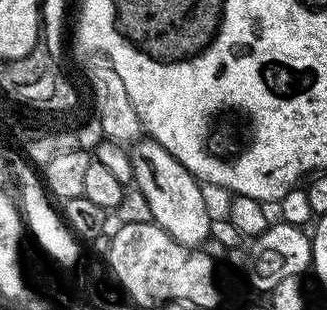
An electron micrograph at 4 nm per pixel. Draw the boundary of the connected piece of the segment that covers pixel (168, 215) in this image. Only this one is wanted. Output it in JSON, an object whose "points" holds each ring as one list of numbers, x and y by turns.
{"points":[[145,137,134,142,131,147,133,163,133,183,136,190,147,197,147,206,151,208,151,217,175,241,188,247,200,248,209,238,210,219,206,206,203,205,203,194,200,193,201,183,163,145]]}

